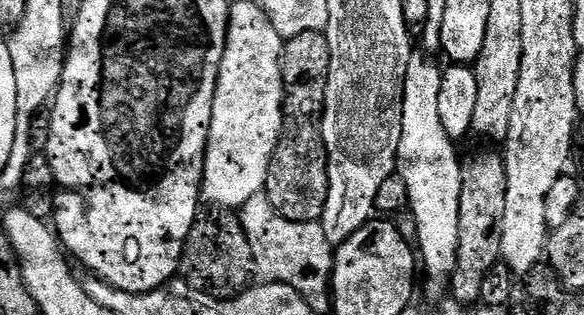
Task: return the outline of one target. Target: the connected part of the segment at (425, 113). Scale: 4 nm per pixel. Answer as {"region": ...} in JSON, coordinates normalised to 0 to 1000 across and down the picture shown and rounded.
{"region":[[[711,175],[697,200],[697,251],[690,289],[690,429],[683,441],[680,483],[680,537],[683,556],[697,581],[700,644],[699,673],[705,676],[714,711],[714,771],[717,816],[728,825],[728,867],[735,876],[735,930],[753,946],[771,902],[786,784],[786,606],[789,603],[789,511],[783,498],[777,438],[759,416],[759,390],[752,390],[752,276],[755,273],[757,210],[733,194],[721,175]]]}

